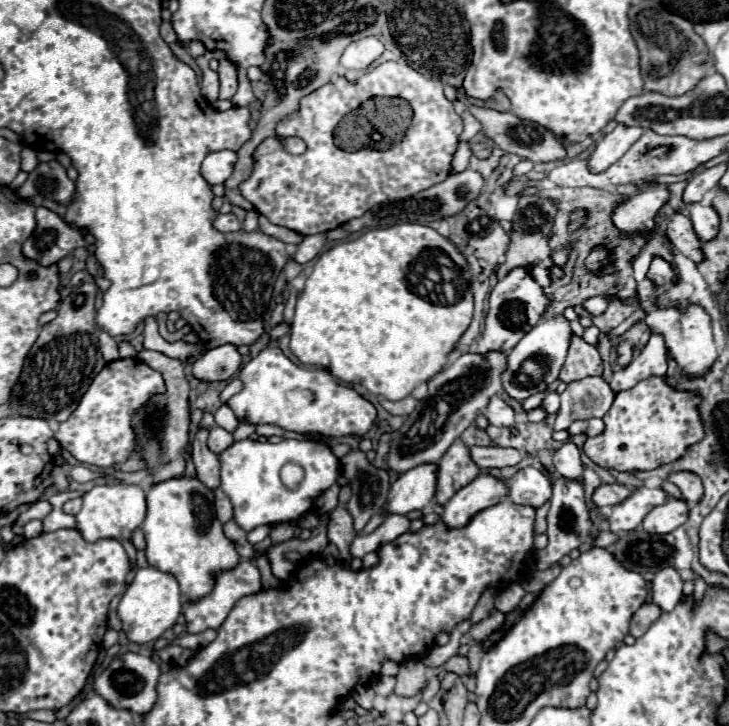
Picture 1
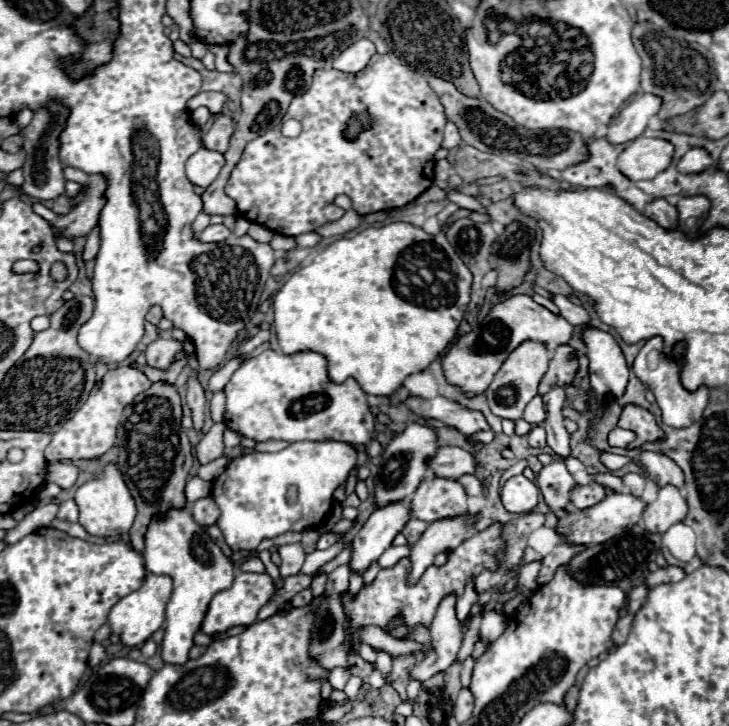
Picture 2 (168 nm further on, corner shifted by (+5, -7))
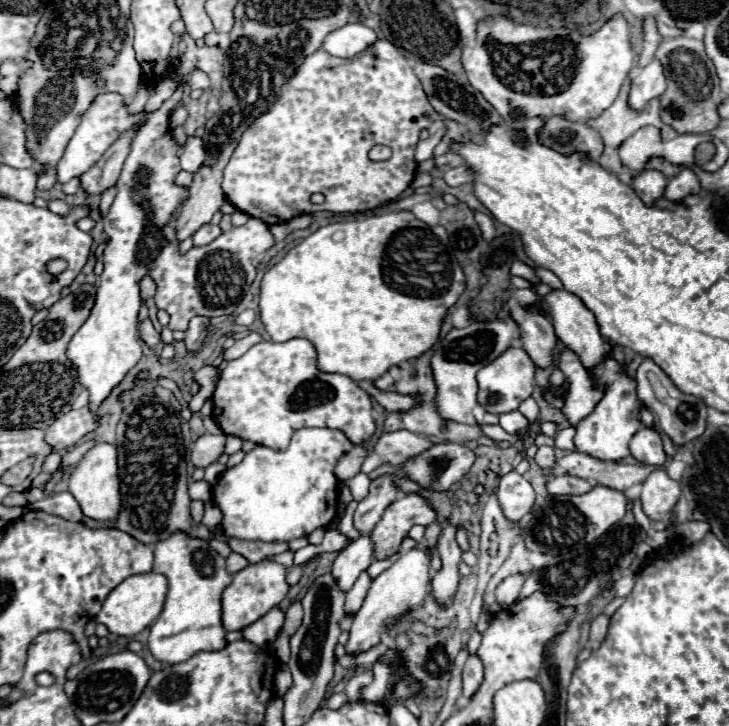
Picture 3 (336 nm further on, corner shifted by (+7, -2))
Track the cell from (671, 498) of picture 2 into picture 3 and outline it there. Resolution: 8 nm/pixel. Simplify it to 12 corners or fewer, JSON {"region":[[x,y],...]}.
{"region":[[658,469],[642,483],[642,509],[662,521],[680,483]]}

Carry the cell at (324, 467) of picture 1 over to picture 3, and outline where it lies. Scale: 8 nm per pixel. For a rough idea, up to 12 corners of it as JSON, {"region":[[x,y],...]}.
{"region":[[334,429],[256,445],[212,485],[218,533],[290,541],[338,515]]}

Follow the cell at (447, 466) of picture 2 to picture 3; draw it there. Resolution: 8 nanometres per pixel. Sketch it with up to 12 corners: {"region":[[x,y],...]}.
{"region":[[410,431],[384,433],[368,451],[362,473],[382,463],[400,467],[432,441]]}

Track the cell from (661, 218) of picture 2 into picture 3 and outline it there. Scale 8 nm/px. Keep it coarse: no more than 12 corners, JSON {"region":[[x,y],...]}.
{"region":[[642,171],[632,189],[652,207],[666,189],[660,171]]}

